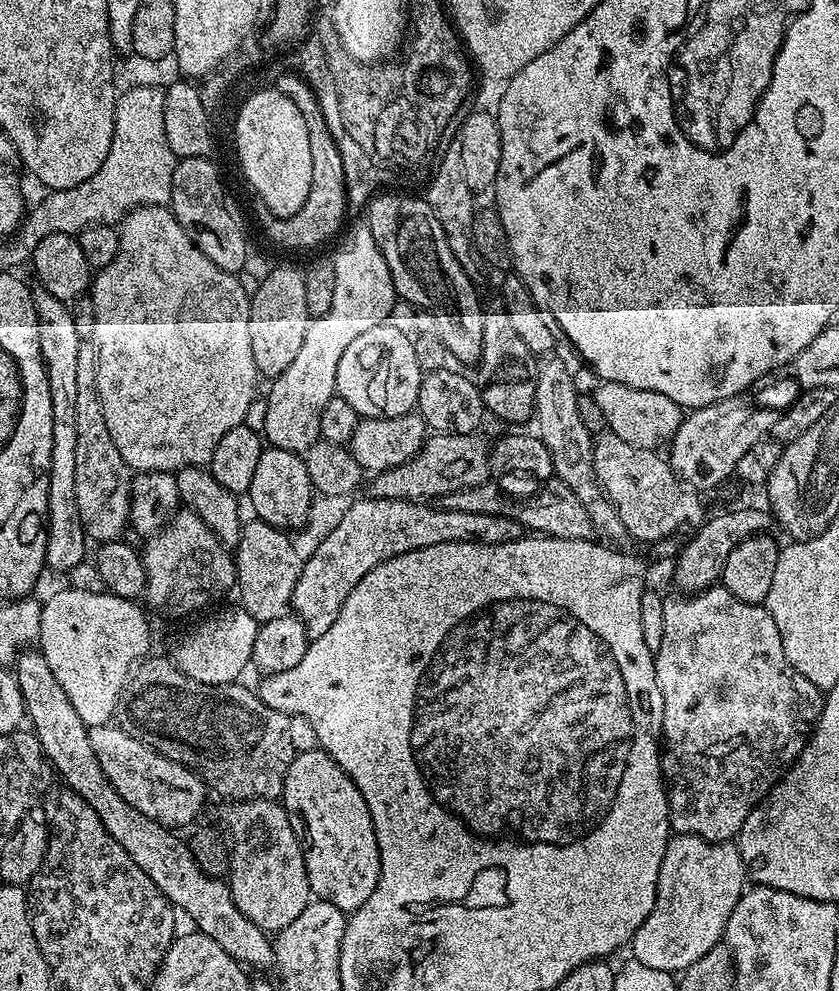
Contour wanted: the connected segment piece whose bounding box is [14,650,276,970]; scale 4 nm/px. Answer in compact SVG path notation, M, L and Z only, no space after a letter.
M22 651L15 660L14 671L22 690L30 724L32 720L31 727L49 765L64 775L64 780L68 783L65 785L71 791L77 792L86 803L92 805L114 842L123 846L126 854L130 854L130 858L134 858L134 862L138 862L138 866L146 870L150 882L154 882L154 886L162 890L173 909L181 913L184 911L196 923L193 925L202 934L214 938L214 942L218 942L218 946L222 946L222 950L226 950L230 958L247 965L249 969L271 969L276 962L276 950L269 933L254 926L254 922L250 922L250 918L246 918L246 914L238 910L227 883L219 876L208 876L204 872L183 835L180 837L180 834L170 830L165 824L146 818L142 810L134 810L134 806L130 806L130 802L126 802L126 798L122 798L122 794L114 790L110 778L106 778L102 770L102 762L98 760L94 746L90 744L88 725L82 722L82 718L78 718L78 710L74 710L70 698L66 696L66 690L62 690L43 652Z

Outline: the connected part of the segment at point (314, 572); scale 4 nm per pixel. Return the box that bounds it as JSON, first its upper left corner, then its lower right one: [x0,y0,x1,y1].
[291,496,526,638]

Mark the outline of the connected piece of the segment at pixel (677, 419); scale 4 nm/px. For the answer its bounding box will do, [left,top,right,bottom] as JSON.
[594,380,682,450]

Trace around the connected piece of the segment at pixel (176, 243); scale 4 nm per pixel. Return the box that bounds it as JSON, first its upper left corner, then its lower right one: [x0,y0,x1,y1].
[90,204,261,473]

